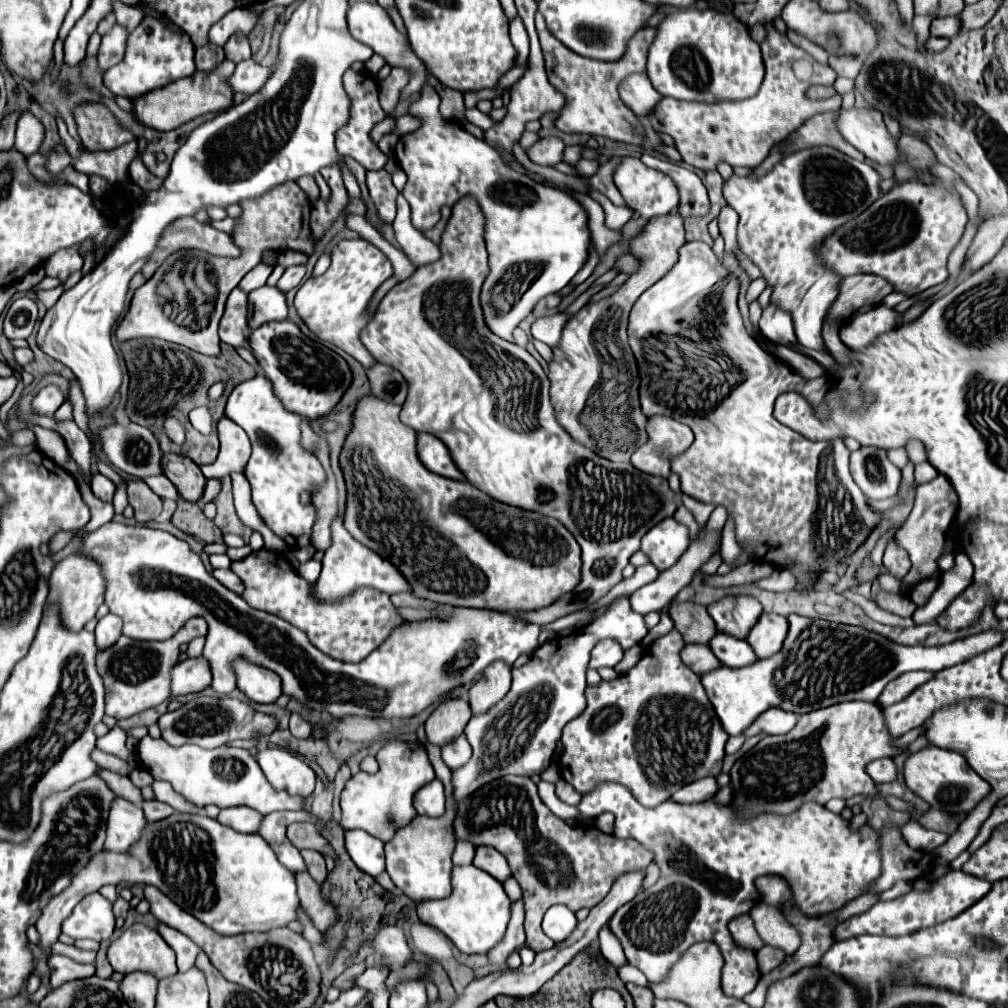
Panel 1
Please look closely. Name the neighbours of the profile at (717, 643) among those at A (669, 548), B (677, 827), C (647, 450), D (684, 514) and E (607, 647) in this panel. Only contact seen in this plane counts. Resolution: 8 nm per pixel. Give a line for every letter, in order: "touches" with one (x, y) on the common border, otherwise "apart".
A: apart
B: apart
C: apart
D: apart
E: apart

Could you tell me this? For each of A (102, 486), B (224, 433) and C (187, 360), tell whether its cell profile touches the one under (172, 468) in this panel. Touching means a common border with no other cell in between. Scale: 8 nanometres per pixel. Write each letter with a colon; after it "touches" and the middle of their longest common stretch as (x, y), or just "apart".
A: apart
B: touches (201, 472)
C: touches (183, 455)

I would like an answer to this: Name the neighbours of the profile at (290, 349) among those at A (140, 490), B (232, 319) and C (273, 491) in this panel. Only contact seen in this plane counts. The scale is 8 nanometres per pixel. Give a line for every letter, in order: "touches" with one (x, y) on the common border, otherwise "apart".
A: apart
B: touches (247, 339)
C: touches (278, 397)

